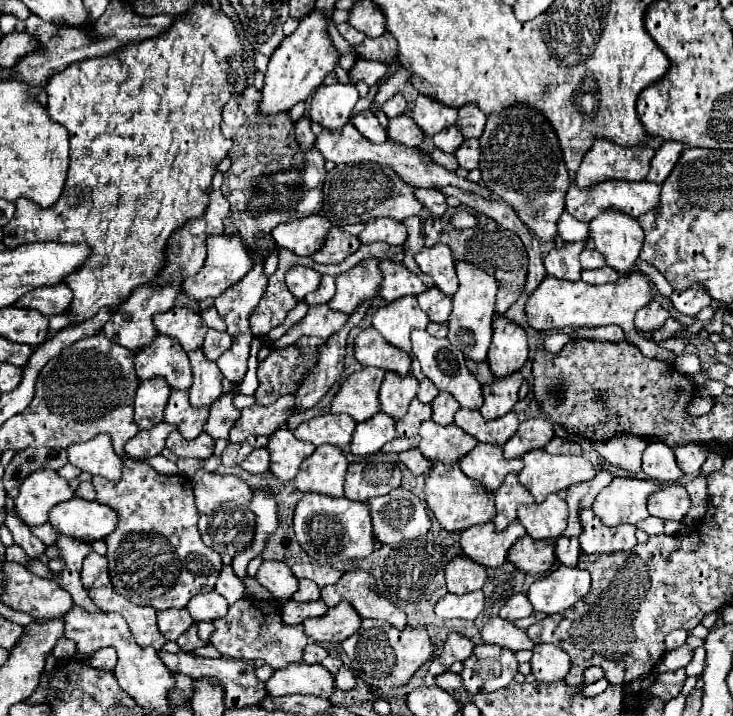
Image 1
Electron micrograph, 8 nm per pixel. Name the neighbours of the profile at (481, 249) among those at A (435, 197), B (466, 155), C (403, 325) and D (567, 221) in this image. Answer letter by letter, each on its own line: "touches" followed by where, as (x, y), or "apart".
A: touches (438, 215)
B: apart
C: apart
D: apart

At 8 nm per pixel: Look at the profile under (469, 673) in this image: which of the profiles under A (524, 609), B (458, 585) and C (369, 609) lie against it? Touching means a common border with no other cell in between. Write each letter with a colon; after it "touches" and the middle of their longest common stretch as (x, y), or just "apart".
A: apart
B: apart
C: apart

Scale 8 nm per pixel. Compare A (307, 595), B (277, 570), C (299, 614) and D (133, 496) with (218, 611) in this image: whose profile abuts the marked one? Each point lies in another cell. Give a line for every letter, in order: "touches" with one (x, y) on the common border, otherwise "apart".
A: apart
B: apart
C: apart
D: touches (198, 594)

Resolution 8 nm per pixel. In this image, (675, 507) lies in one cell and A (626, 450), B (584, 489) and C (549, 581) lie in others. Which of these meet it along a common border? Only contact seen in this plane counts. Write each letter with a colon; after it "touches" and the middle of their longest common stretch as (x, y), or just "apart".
A: apart
B: apart
C: apart

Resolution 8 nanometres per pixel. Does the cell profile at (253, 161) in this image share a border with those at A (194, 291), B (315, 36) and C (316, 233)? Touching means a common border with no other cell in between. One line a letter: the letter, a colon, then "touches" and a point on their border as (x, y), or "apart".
A: touches (243, 244)
B: touches (267, 114)
C: touches (286, 222)

